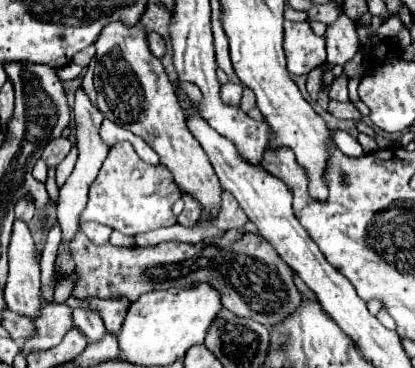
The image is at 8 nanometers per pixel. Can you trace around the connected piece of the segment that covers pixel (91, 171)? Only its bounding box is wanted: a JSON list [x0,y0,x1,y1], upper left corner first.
[57,87,109,241]

